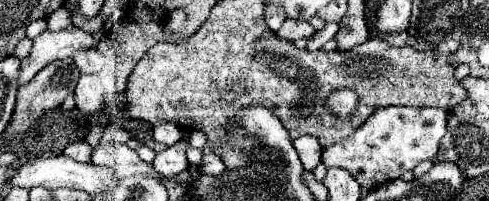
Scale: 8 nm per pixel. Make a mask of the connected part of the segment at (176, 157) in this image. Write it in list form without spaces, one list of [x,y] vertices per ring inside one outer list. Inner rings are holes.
[[[179,140],[173,146],[167,146],[165,150],[161,150],[157,154],[157,158],[153,162],[153,168],[165,178],[175,178],[179,172],[183,172],[189,166],[185,150],[187,150],[187,142],[185,140]]]

